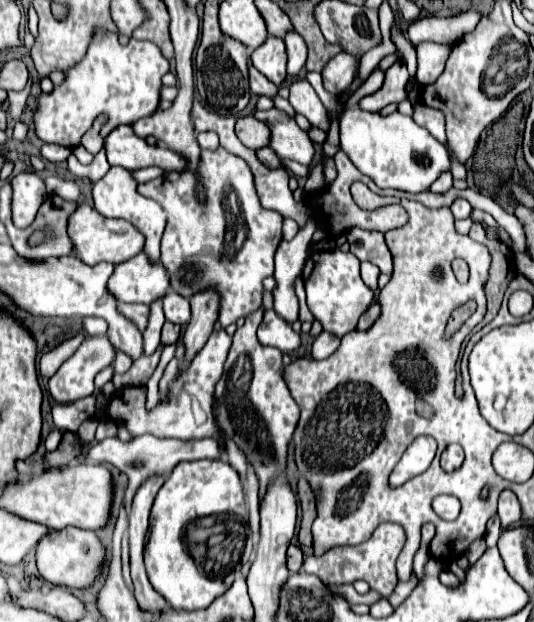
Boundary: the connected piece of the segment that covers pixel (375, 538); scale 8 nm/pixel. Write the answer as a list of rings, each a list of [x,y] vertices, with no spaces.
[[[384,522],[376,528],[376,532],[358,546],[336,546],[330,548],[324,556],[304,556],[302,570],[308,574],[318,576],[326,584],[352,584],[354,580],[368,582],[370,590],[376,590],[380,596],[388,598],[398,584],[396,578],[396,558],[404,546],[404,530],[398,528],[398,524]]]

